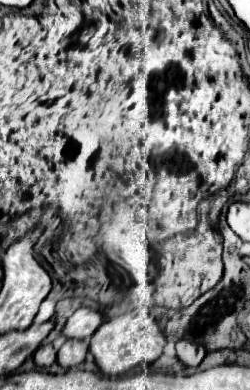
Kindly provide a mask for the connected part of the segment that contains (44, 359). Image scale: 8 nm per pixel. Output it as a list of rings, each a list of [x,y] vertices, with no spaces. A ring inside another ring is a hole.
[[[44,345],[44,347],[40,347],[40,349],[34,353],[34,359],[36,359],[36,365],[38,365],[38,367],[48,367],[48,365],[56,359],[52,345]]]

